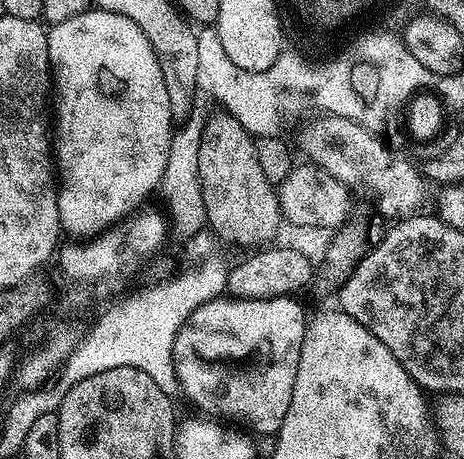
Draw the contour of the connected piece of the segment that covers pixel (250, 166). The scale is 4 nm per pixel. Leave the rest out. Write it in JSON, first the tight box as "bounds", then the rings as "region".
{"bounds":[197,110,281,246],"region":[[[218,110],[212,114],[208,120],[204,119],[202,121],[203,133],[201,134],[201,146],[197,150],[197,170],[199,171],[199,181],[201,182],[201,194],[205,198],[205,214],[207,215],[206,227],[210,229],[212,233],[220,241],[228,240],[231,244],[255,244],[251,246],[263,246],[275,236],[275,231],[278,230],[279,224],[281,225],[281,213],[279,211],[279,197],[277,195],[276,189],[267,181],[265,178],[265,173],[261,171],[261,166],[257,163],[257,150],[255,149],[255,140],[253,139],[252,133],[238,120],[238,115],[232,114],[227,110]]]}

